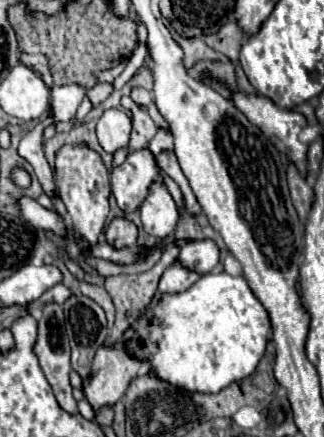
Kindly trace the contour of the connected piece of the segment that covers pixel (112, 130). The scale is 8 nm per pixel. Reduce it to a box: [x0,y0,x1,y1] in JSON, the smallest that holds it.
[97,108,131,154]

